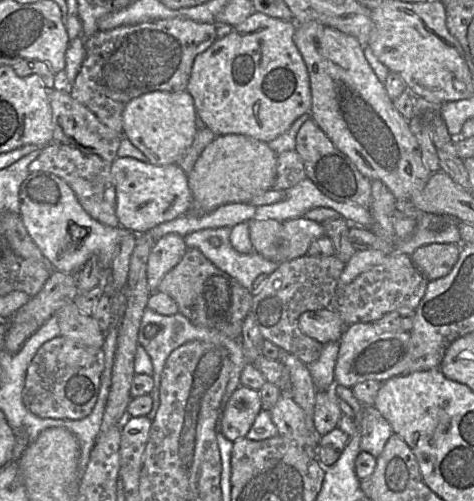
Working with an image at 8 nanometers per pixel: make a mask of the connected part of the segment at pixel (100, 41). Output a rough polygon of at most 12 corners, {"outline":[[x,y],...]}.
{"outline":[[217,24],[98,30],[69,93],[123,134],[152,91],[186,90]]}

